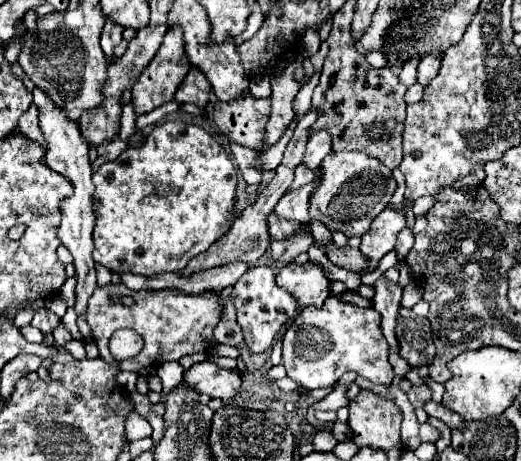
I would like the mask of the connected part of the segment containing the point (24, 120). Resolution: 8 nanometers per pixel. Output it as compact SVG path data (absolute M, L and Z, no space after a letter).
M31 103L31 107L27 109L25 117L21 117L21 119L19 119L19 129L23 131L23 135L29 135L29 139L37 141L37 143L43 147L43 151L47 153L47 141L45 141L45 137L43 137L41 129L39 129L37 115L39 115L39 109L37 109L37 105L35 105L35 103Z

